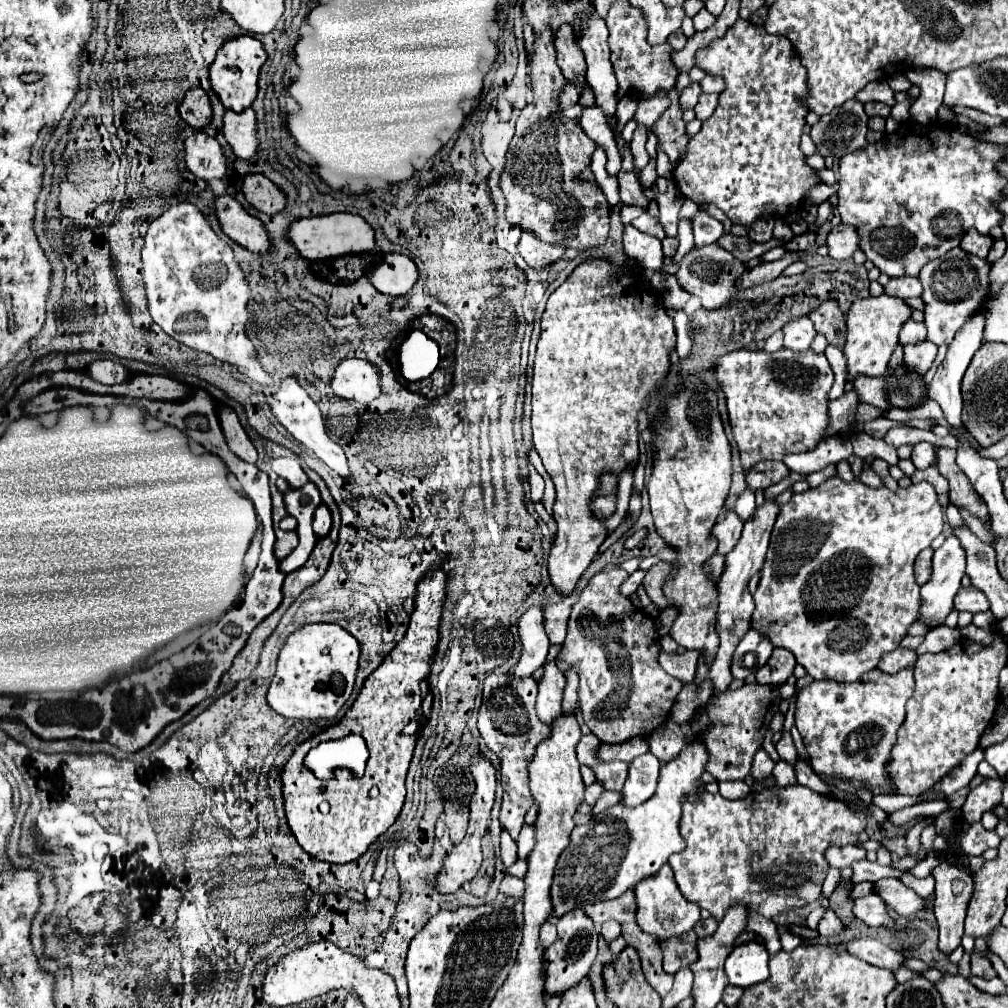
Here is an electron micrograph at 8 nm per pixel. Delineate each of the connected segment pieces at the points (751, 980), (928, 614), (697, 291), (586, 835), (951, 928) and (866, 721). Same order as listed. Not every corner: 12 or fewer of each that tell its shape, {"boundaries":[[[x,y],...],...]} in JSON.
{"boundaries":[[[760,941],[732,949],[724,973],[732,985],[768,979],[768,949]],[[956,535],[934,551],[932,579],[920,587],[920,619],[940,625],[964,577]],[[720,245],[694,247],[678,283],[720,309],[748,265]],[[692,735],[638,807],[572,831],[552,921],[620,897],[686,843],[682,799],[700,801],[708,751]],[[944,861],[936,879],[934,915],[940,949],[962,941],[972,875]],[[910,669],[812,681],[796,727],[814,773],[898,793],[888,761]]]}

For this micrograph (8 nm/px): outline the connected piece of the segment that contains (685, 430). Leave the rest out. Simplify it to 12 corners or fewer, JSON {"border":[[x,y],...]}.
{"border":[[710,377],[656,421],[650,509],[678,551],[670,637],[710,663],[716,585],[702,565],[730,489]]}

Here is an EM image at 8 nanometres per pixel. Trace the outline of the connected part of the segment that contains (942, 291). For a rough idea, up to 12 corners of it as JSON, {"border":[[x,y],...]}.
{"border":[[986,259],[924,265],[928,341],[950,343],[988,289]]}

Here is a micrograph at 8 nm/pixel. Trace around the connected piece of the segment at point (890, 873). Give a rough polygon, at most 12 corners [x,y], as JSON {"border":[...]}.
{"border":[[862,861],[852,865],[854,883],[880,881],[882,877],[900,879],[902,869],[882,867]]}

